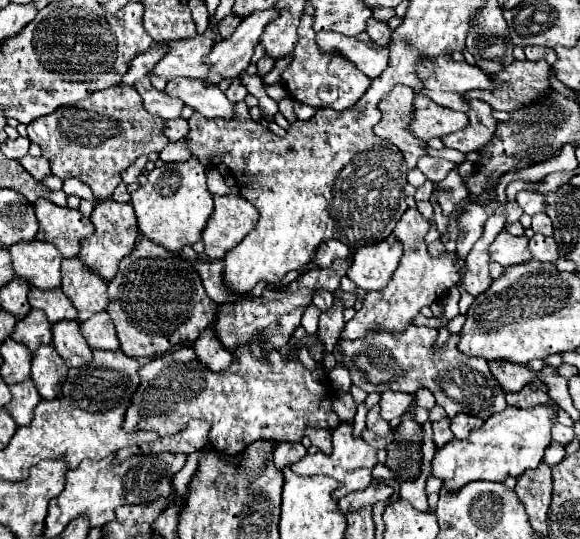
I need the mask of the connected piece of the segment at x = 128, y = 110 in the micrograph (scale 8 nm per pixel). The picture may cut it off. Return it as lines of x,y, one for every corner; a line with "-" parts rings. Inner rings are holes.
131,86
99,90
77,106
59,108
53,114
33,120
27,132
29,138
41,146
55,176
61,180
71,176
83,180
99,200
113,194
115,186
121,184
121,172
141,154
161,152
169,144
163,134
163,120
143,110
141,96

